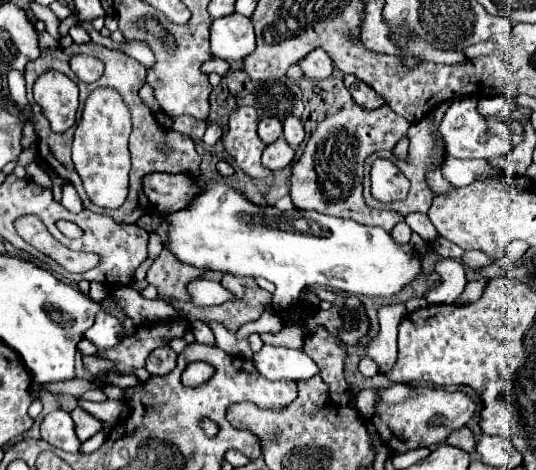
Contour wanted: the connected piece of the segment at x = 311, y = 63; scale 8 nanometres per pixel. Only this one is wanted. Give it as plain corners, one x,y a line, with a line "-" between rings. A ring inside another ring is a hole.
320,48
314,50
314,52
310,52
304,60
300,60
298,66
302,68
302,72
304,72
306,78
318,78
318,80
328,78
332,74
332,70
334,70
334,62

